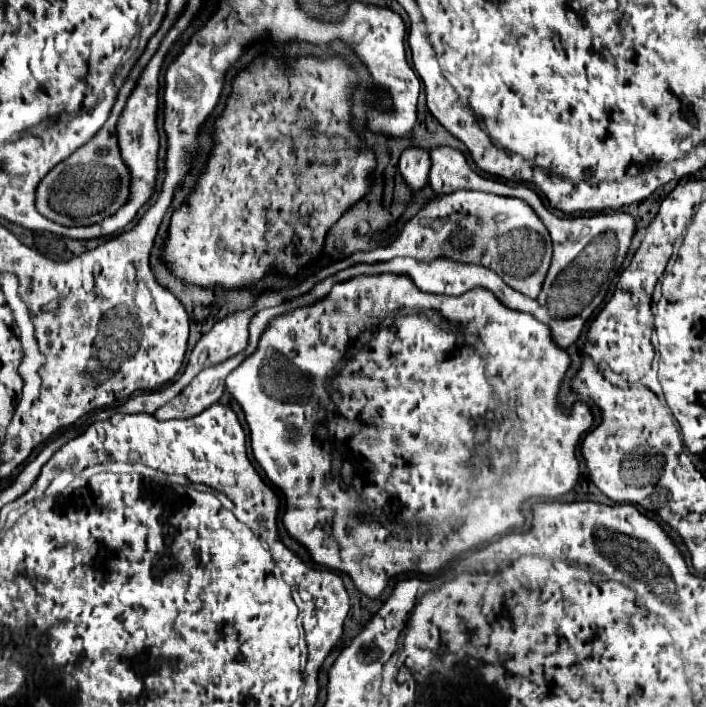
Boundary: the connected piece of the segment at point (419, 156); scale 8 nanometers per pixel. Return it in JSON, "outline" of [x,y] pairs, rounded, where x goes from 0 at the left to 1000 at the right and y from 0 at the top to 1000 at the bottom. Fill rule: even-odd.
{"outline":[[[578,209],[567,221],[564,240],[584,272],[598,269],[606,260],[606,240],[609,240],[609,218],[595,209]]]}

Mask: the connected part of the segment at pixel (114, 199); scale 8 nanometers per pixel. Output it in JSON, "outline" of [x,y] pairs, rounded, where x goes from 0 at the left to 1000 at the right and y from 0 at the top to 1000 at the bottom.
{"outline":[[[204,96],[198,99],[184,99],[178,116],[167,127],[164,144],[156,156],[156,164],[150,175],[136,187],[125,204],[113,207],[105,218],[99,218],[91,229],[79,232],[76,240],[71,240],[54,260],[51,266],[51,297],[91,320],[119,320],[119,317],[133,317],[142,314],[144,308],[161,303],[178,283],[181,283],[181,257],[184,257],[184,243],[173,232],[170,212],[167,212],[167,195],[164,195],[164,173],[170,167],[170,158],[178,147],[181,133],[193,122],[193,107],[198,107]]]}

